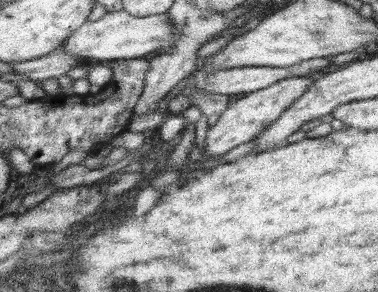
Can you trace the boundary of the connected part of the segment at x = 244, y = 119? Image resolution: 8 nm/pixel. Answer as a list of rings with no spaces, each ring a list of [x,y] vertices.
[[[316,74],[310,76],[289,76],[283,80],[277,80],[265,88],[244,93],[243,97],[229,103],[225,110],[219,114],[213,126],[208,127],[204,141],[204,155],[217,156],[227,153],[232,148],[249,142],[259,135],[261,130],[273,123],[277,117],[294,103],[305,89],[314,82]]]

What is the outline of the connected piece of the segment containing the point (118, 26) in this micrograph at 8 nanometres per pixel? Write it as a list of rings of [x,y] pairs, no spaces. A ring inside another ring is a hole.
[[[123,9],[108,12],[101,20],[87,21],[66,40],[65,50],[86,61],[110,60],[118,63],[120,59],[149,58],[173,43],[175,43],[175,34],[168,13],[140,17],[133,16]]]

